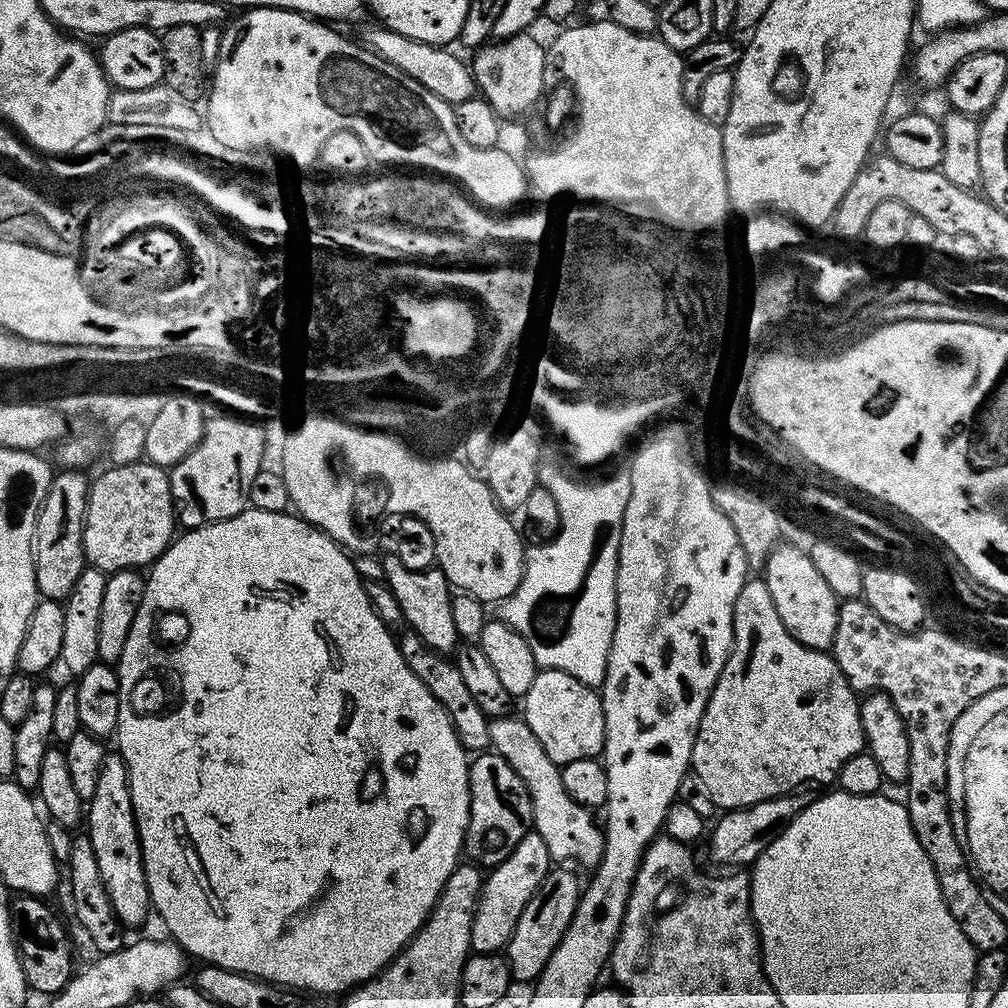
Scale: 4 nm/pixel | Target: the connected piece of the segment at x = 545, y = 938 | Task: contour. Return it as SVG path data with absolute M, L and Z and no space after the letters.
M556 866L551 869L550 878L541 884L540 889L530 898L530 902L526 902L526 910L522 910L522 914L514 926L512 936L506 945L506 959L508 969L512 971L513 981L529 980L532 982L539 977L540 971L544 969L550 958L550 954L554 954L558 942L562 942L562 934L566 934L566 926L570 926L570 918L574 918L574 910L580 901L582 880L579 880L568 868L571 867Z

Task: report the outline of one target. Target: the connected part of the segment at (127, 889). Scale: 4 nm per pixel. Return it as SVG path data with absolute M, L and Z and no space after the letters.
M119 754L105 755L94 798L86 804L86 824L87 820L86 835L90 838L90 846L94 846L94 858L98 858L98 874L102 874L110 906L114 906L121 925L142 923L148 912L150 916L152 899L146 886L142 850L130 798L128 771Z

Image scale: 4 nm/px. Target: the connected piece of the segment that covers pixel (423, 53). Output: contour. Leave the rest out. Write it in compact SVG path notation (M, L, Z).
M375 26L366 32L365 43L373 51L379 53L384 60L398 66L406 74L410 74L415 81L421 82L432 93L444 101L455 106L462 101L473 99L476 92L475 80L472 77L469 65L464 63L447 47L428 43L420 43L408 39L396 31L390 31L383 26Z

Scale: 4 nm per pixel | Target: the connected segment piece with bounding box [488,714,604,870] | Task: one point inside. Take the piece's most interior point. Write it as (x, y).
(570, 832)

